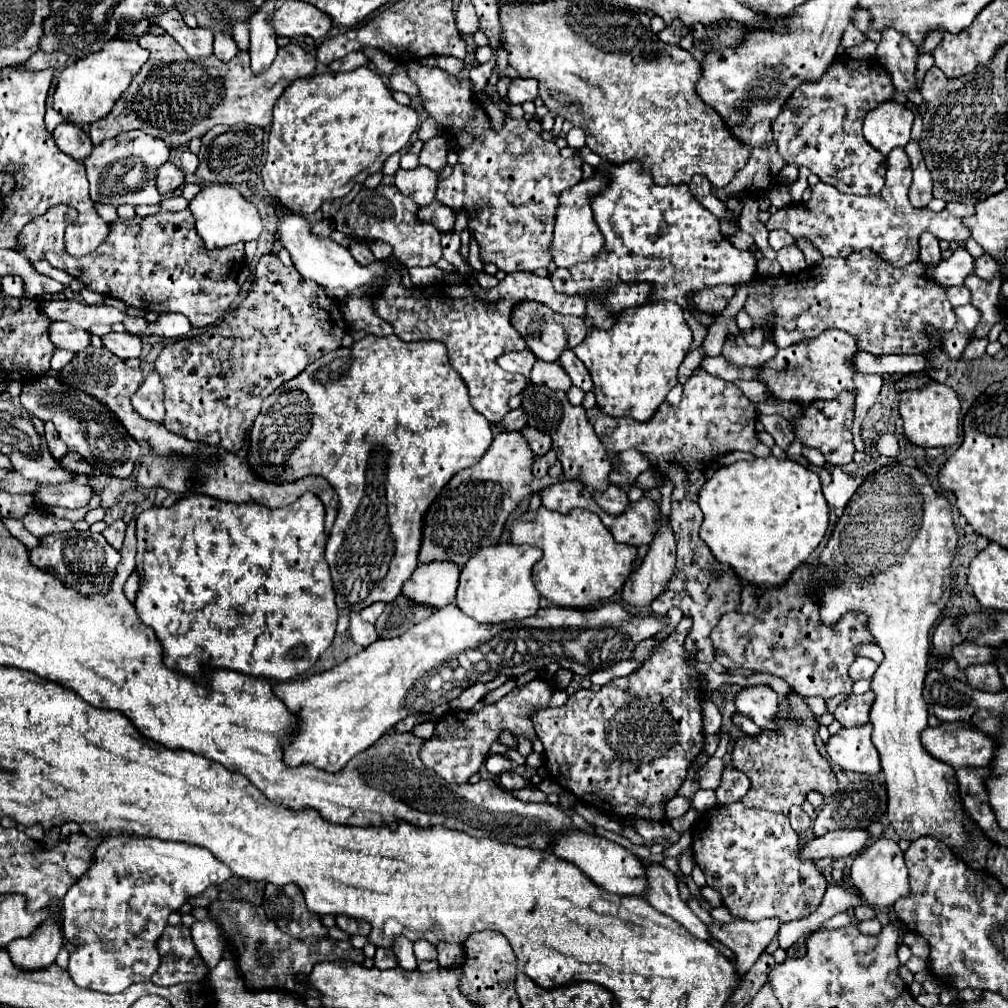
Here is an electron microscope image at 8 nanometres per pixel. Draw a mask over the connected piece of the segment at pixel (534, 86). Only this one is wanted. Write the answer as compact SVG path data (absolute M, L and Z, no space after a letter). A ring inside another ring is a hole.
M514 79L508 87L510 103L534 101L538 97L538 81L536 79Z

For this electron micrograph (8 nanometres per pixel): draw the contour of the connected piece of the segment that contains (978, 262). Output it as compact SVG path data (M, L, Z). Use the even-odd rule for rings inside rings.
M982 255L982 257L974 259L974 273L982 279L992 279L996 269L998 269L998 263L990 255Z

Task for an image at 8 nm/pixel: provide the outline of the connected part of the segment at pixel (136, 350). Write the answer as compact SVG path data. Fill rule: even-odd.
M111 332L107 335L102 335L102 343L108 344L108 348L112 353L116 353L122 359L130 359L130 357L140 357L142 351L142 339L132 335L132 333L116 333ZM106 336L108 343L106 342Z

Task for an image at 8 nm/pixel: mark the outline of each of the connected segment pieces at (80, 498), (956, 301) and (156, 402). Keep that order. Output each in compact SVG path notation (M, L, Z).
M64 483L64 485L38 485L36 501L46 507L66 507L66 509L80 509L88 507L94 491L92 487L80 483Z
M964 285L960 287L944 287L946 295L948 295L948 301L952 303L952 307L958 307L958 305L966 305L970 301L970 295L968 295L968 289Z
M152 371L140 385L140 389L132 395L132 407L144 417L152 421L164 419L164 405L162 405L162 383L156 371Z

